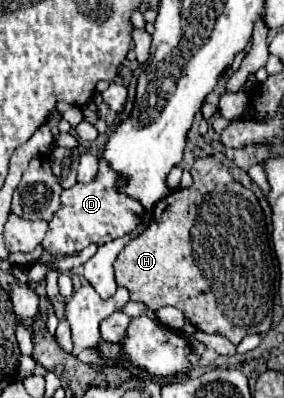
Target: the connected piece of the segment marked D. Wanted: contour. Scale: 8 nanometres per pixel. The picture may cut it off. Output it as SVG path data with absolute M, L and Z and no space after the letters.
M99 163L99 173L91 183L77 183L71 189L65 189L61 193L61 207L49 221L47 235L43 239L43 249L53 257L67 257L83 251L91 243L109 243L119 237L125 237L131 233L141 217L143 207L139 201L131 201L129 197L123 197L123 193L115 193L115 173L107 169L107 165Z

